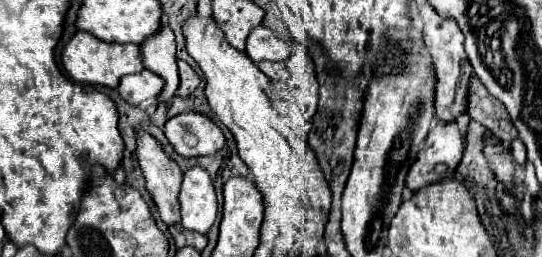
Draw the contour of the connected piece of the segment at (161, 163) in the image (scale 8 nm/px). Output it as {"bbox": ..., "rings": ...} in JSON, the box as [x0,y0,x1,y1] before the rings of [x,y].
{"bbox":[138,131,182,225],"rings":[[[138,131],[138,161],[146,177],[146,189],[156,201],[162,221],[166,225],[178,225],[178,193],[182,183],[180,167],[164,153],[162,145],[146,131]]]}

